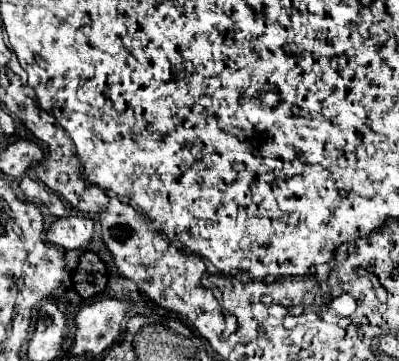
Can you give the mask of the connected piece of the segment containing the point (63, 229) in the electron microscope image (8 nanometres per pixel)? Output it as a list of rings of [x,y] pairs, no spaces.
[[[63,216],[47,230],[47,240],[63,250],[77,250],[91,242],[95,224],[83,216]]]

